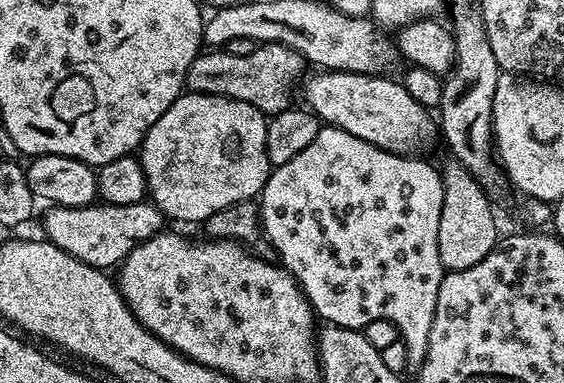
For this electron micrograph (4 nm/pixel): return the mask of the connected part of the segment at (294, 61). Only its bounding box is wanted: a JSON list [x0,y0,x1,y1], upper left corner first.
[185,43,304,117]

